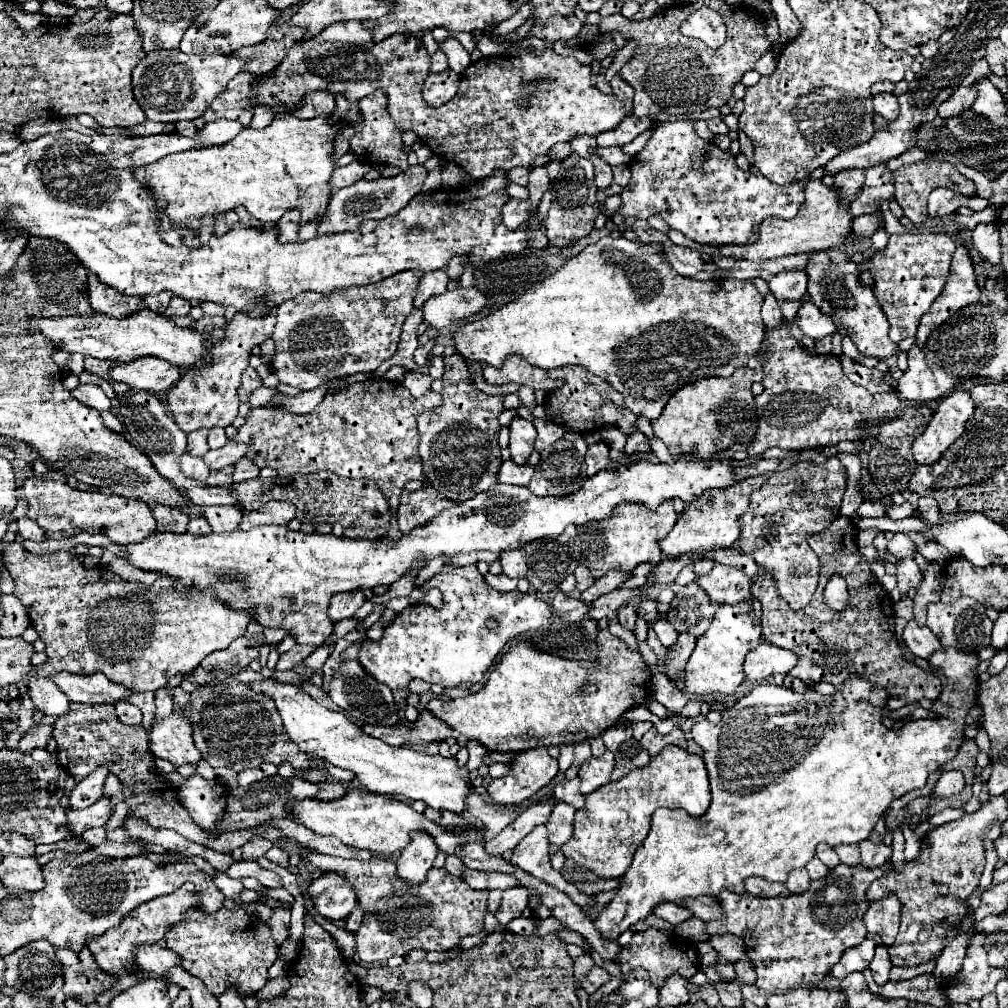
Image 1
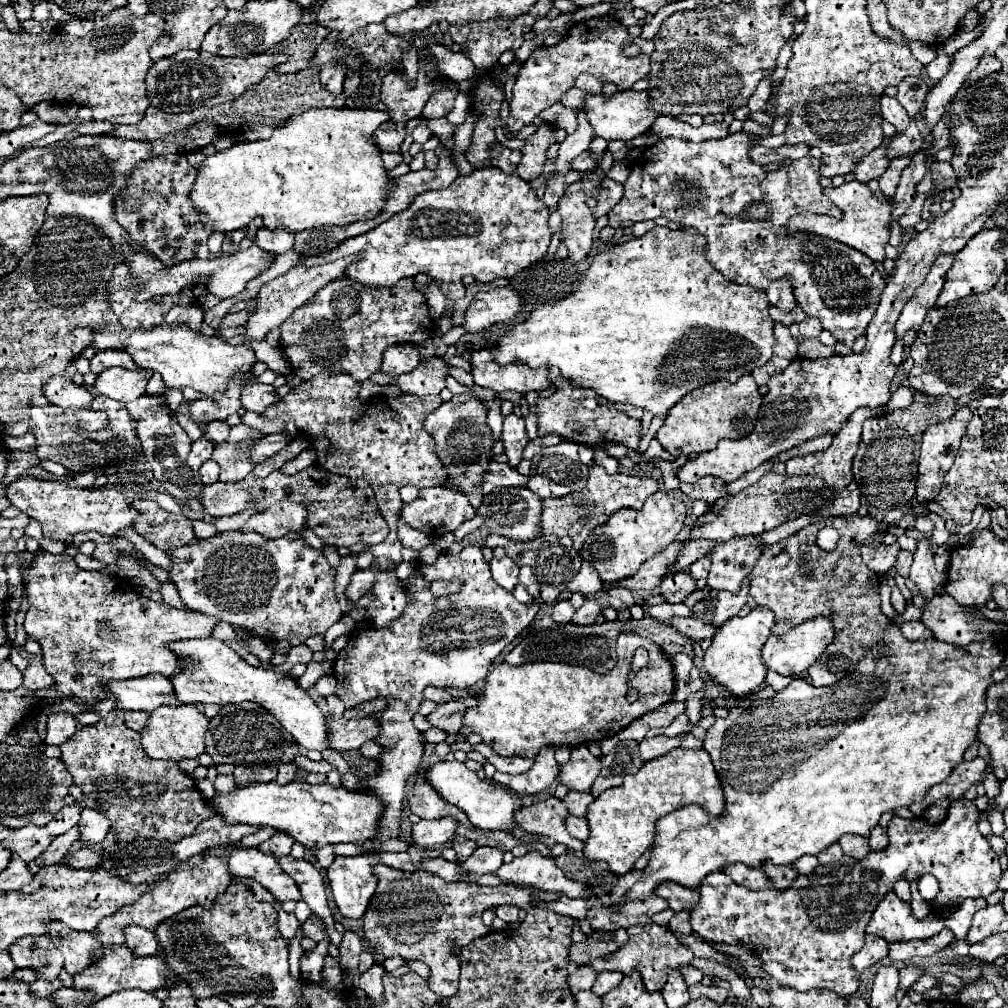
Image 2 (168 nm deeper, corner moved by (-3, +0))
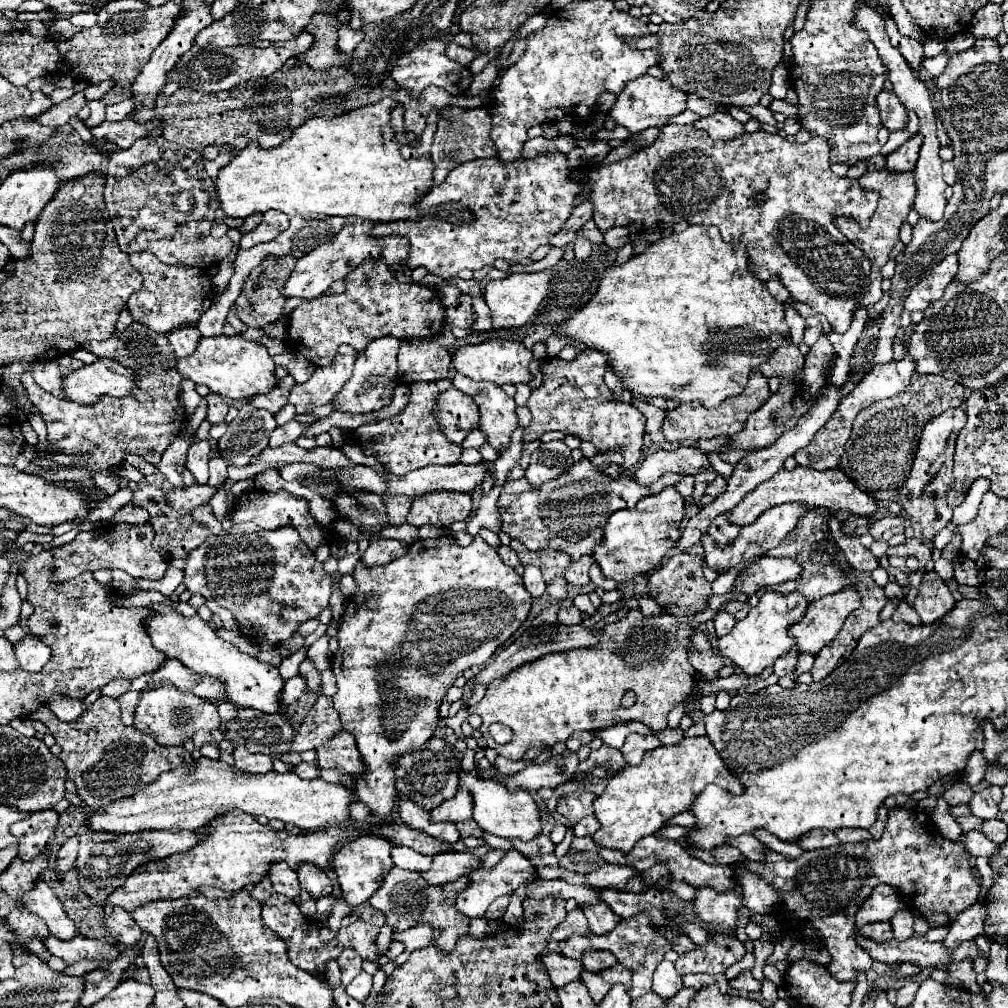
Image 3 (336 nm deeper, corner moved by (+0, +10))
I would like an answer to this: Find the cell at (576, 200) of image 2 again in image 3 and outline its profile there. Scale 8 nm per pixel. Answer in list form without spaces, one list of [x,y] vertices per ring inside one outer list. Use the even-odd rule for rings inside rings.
[[[577,232],[577,238],[573,242],[573,250],[575,250],[577,260],[585,260],[591,254],[591,242],[581,232]]]

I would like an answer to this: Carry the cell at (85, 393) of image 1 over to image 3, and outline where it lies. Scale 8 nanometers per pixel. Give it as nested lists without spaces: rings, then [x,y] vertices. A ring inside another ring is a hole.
[[[55,360],[33,364],[33,378],[45,392],[49,392],[49,394],[53,394],[57,398],[65,398],[65,390],[61,388],[63,374],[61,374]]]

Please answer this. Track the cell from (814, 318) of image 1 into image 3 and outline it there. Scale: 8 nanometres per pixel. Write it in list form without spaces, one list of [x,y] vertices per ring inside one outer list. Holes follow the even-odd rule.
[[[809,316],[805,320],[805,338],[803,338],[803,342],[807,346],[813,346],[819,336],[821,336],[821,318],[819,316]]]

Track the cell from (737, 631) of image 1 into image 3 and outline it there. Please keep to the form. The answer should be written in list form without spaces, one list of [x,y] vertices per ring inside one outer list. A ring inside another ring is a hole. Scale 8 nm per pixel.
[[[767,590],[757,608],[751,608],[749,614],[733,626],[733,630],[727,636],[717,638],[717,650],[729,658],[743,674],[747,676],[759,676],[767,666],[773,666],[773,662],[787,654],[793,648],[793,638],[787,634],[787,626],[797,622],[803,612],[807,610],[807,600],[803,594],[793,592],[789,596],[775,594]]]

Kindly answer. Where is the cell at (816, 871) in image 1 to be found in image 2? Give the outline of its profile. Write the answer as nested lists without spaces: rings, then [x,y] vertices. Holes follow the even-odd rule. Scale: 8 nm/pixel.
[[[804,856],[804,858],[800,858],[800,860],[796,860],[796,862],[792,864],[792,868],[794,868],[798,874],[810,874],[810,872],[814,872],[816,866],[818,866],[818,858],[816,858],[816,856]]]

